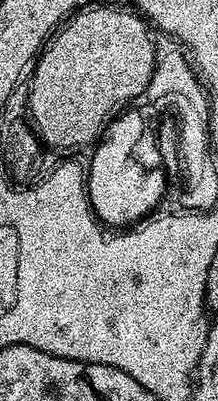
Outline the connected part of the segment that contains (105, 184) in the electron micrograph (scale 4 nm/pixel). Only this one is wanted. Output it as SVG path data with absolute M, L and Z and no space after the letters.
M136 107L125 108L108 122L93 148L95 151L86 167L88 201L97 220L105 226L124 229L137 224L150 215L148 213L161 201L166 191L168 176L164 169L150 169L135 158L145 129L144 117Z

